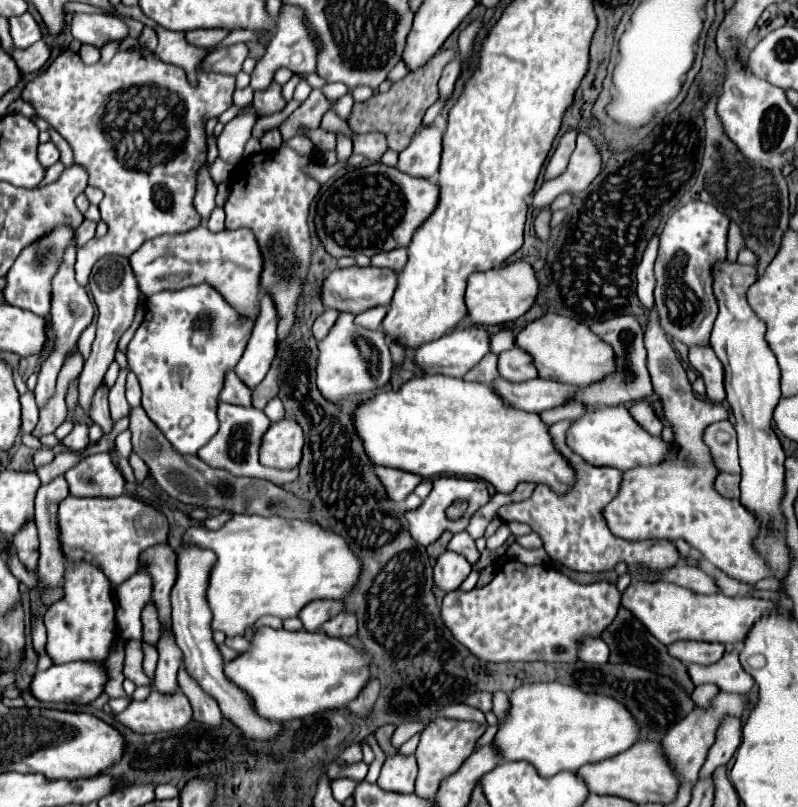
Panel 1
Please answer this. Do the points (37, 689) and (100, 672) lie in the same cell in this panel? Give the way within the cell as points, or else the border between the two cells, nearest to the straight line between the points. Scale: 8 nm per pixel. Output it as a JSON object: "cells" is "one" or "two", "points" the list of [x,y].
{"cells":"one","points":[[62,670]]}

